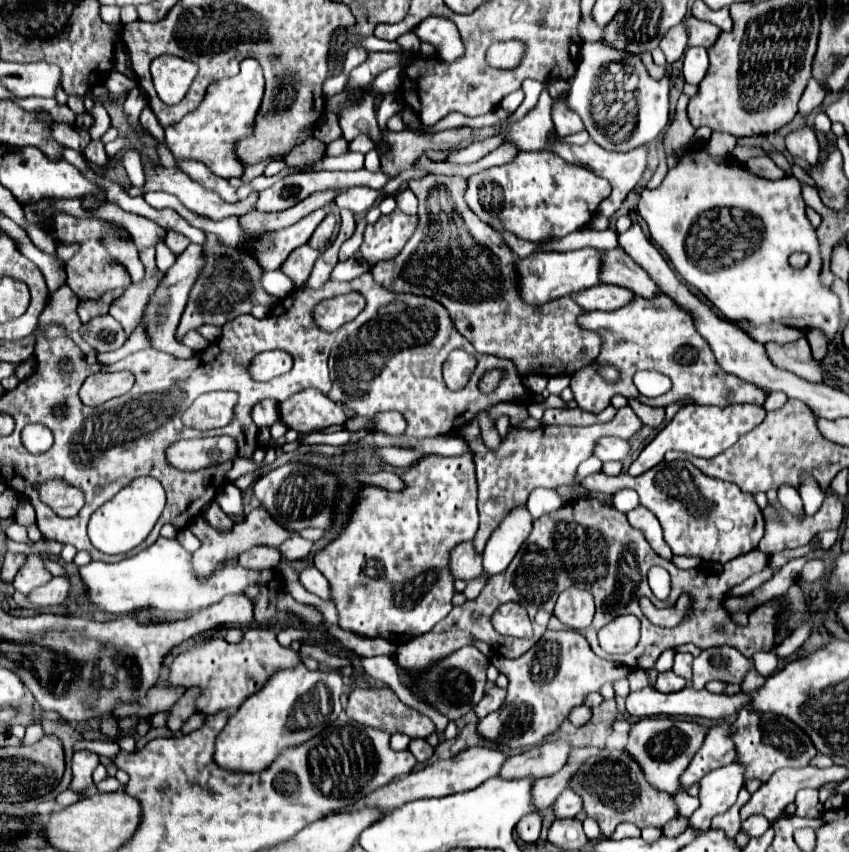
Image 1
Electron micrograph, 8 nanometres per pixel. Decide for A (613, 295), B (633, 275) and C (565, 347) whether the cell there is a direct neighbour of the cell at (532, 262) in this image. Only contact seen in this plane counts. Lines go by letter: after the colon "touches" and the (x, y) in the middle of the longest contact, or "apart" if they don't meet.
A: touches (585, 289)
B: touches (601, 267)
C: touches (531, 303)

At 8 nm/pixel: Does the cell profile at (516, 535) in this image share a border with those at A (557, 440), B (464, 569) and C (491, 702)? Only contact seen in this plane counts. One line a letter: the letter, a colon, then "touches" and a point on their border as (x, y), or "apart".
A: touches (499, 525)
B: touches (481, 565)
C: apart

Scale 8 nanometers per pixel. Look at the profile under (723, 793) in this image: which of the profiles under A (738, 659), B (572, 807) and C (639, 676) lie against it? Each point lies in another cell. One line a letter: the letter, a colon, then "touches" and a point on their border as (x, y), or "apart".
A: apart
B: apart
C: apart

